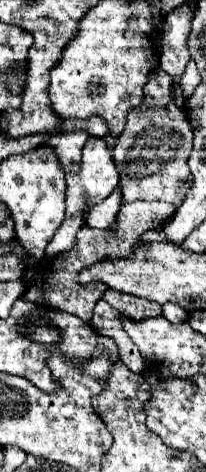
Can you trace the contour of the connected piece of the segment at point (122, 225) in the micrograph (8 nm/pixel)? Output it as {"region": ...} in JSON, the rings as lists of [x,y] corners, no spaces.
{"region":[[[134,201],[121,205],[122,209],[116,216],[116,230],[94,230],[88,226],[82,226],[76,234],[76,246],[72,246],[68,252],[56,254],[56,256],[46,256],[42,258],[32,276],[32,286],[24,292],[24,296],[30,302],[36,302],[40,308],[54,308],[54,310],[64,310],[68,314],[74,314],[82,318],[84,322],[90,324],[92,310],[99,299],[102,298],[108,286],[100,280],[93,280],[85,286],[78,284],[78,274],[80,270],[86,270],[94,266],[96,262],[104,260],[120,260],[120,258],[130,258],[134,248],[140,244],[140,236],[148,230],[158,230],[162,228],[172,214],[176,214],[176,206],[164,204],[164,202]]]}

